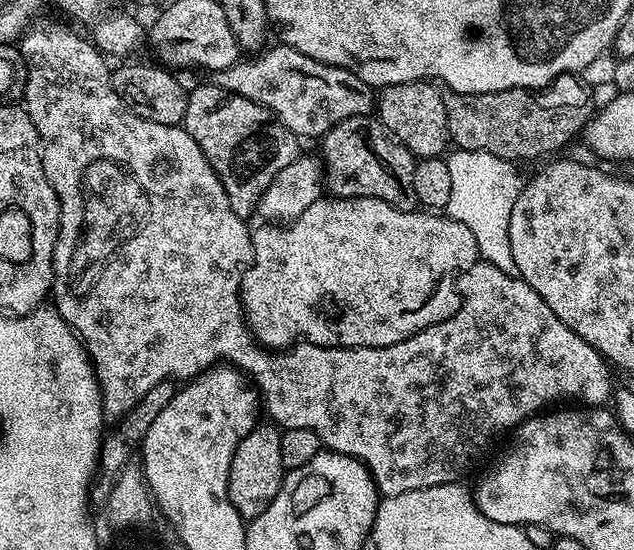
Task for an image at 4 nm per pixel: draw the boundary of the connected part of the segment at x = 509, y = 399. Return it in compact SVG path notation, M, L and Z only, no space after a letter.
M34 27L21 38L22 58L26 60L26 92L24 108L38 132L42 151L44 175L48 175L48 183L58 196L58 238L54 248L54 287L52 305L58 310L70 328L78 334L79 341L86 347L86 354L94 365L94 374L102 392L102 416L107 422L117 423L156 387L156 383L164 383L171 379L193 379L199 377L206 369L212 369L219 363L229 363L241 369L260 394L261 404L273 424L282 429L304 427L314 429L323 446L331 453L343 453L355 457L366 464L372 475L374 485L382 497L404 495L404 491L420 491L424 487L455 484L474 465L474 460L493 443L494 437L501 433L509 434L518 428L523 421L541 414L547 407L555 403L570 403L573 397L579 397L586 407L602 407L611 400L610 389L611 366L606 358L595 351L587 341L582 341L563 321L556 319L552 307L528 287L522 278L500 271L492 263L479 259L472 267L461 274L460 304L449 319L436 323L432 327L420 330L406 337L400 343L380 347L379 349L337 349L309 343L295 343L281 351L274 351L261 346L250 334L246 326L246 316L242 313L242 276L254 263L254 239L251 226L236 211L232 211L232 203L228 203L228 195L224 195L224 187L212 171L208 159L204 159L204 151L188 135L182 125L165 125L152 123L140 115L136 115L116 95L110 82L111 66L106 66L107 58L94 46L93 40L81 37L78 33L69 33L66 29L38 29Z

